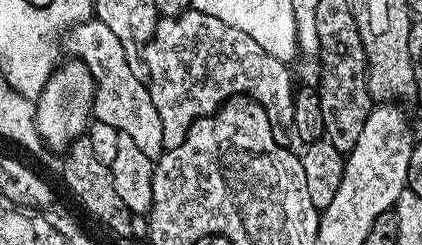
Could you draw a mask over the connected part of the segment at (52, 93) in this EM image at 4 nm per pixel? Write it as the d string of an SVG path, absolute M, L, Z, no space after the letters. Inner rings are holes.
M67 60L63 64L67 70L62 70L60 65L56 65L48 77L44 90L33 102L36 130L42 145L47 150L59 150L59 152L66 151L67 147L88 133L89 123L93 118L93 111L89 108L89 98L95 98L95 78L84 62Z

